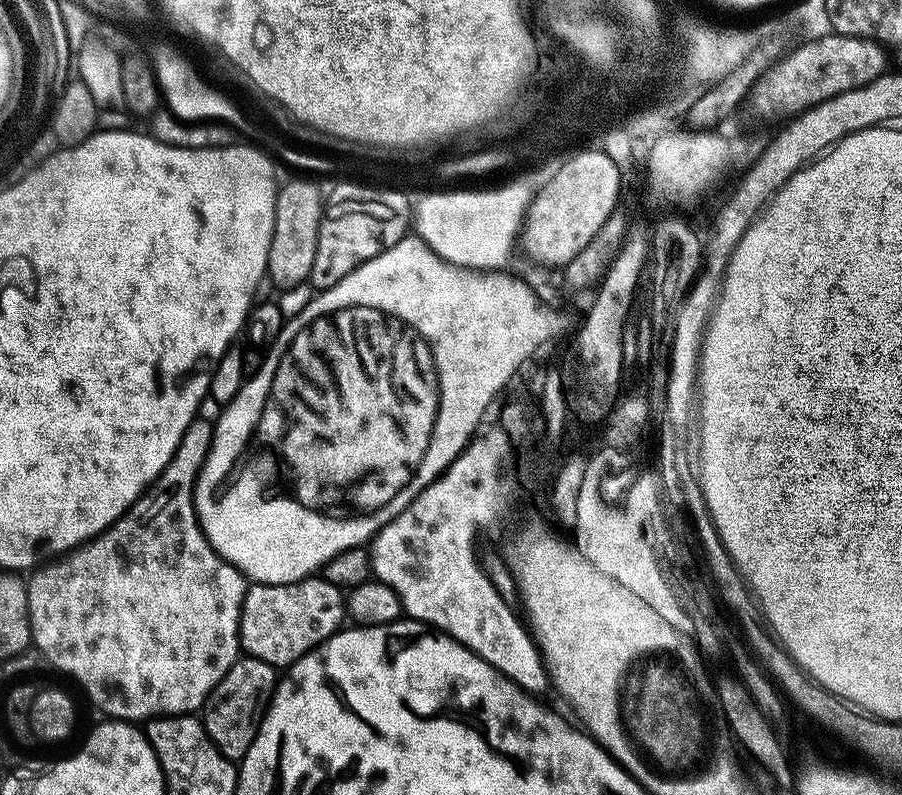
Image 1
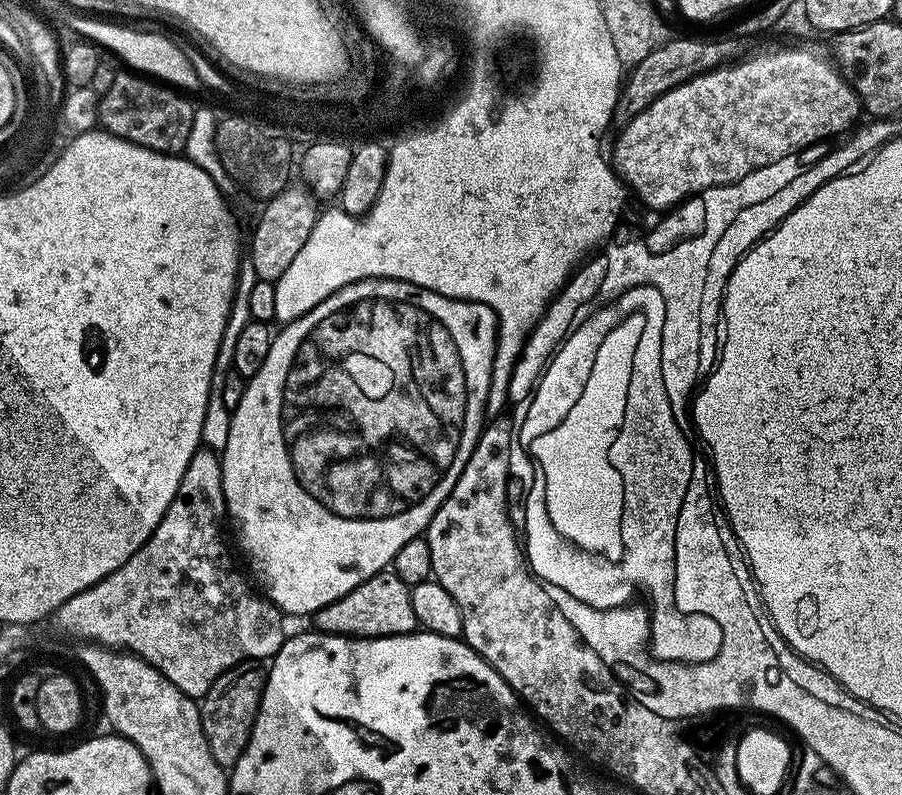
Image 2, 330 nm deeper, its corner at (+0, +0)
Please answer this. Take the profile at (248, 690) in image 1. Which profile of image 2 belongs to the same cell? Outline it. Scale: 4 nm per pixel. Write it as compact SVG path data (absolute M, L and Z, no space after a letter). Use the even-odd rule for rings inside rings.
M259 663L237 664L235 668L222 673L199 701L202 730L206 734L210 754L214 754L214 762L225 770L231 770L236 765L250 742L252 727L262 702L265 679L265 669Z

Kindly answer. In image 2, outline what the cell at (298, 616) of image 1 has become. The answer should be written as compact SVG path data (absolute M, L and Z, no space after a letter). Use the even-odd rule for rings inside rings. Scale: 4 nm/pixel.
M391 570L380 572L366 582L354 586L350 594L322 606L314 613L315 631L326 632L329 636L407 636L417 631L416 615L412 606L412 593Z

